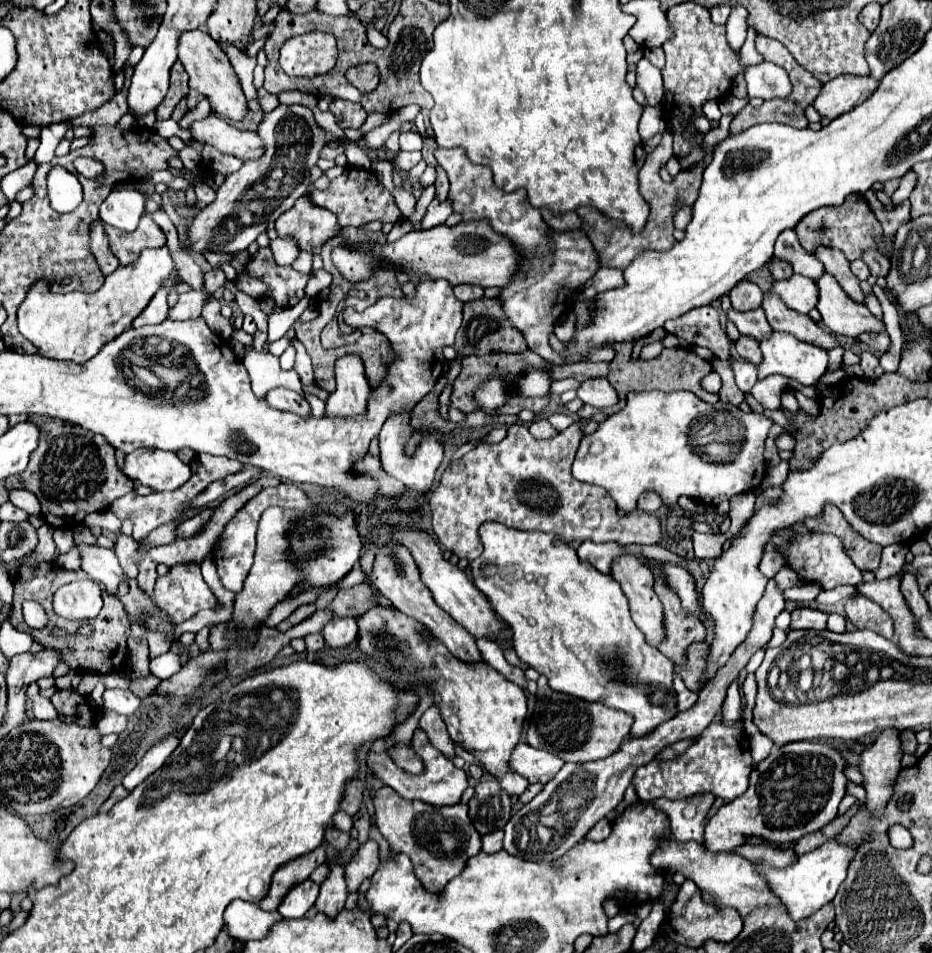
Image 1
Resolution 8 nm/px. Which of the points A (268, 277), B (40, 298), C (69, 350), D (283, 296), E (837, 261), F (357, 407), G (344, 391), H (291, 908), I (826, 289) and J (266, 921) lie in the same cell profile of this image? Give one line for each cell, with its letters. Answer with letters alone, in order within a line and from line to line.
A D
B C
E
F G
H
I
J

